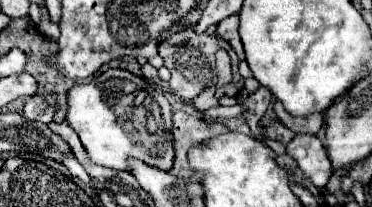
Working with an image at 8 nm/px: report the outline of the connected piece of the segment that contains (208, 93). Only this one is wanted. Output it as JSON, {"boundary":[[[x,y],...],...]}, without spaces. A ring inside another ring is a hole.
{"boundary":[[[206,88],[204,92],[200,92],[200,94],[196,96],[196,110],[204,112],[204,110],[208,110],[208,108],[212,108],[212,106],[218,106],[218,100],[216,100],[216,96],[214,96],[214,88]]]}

